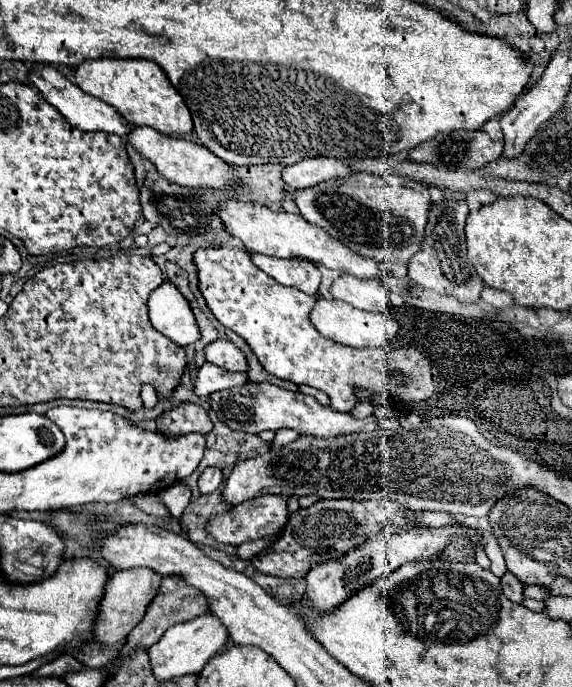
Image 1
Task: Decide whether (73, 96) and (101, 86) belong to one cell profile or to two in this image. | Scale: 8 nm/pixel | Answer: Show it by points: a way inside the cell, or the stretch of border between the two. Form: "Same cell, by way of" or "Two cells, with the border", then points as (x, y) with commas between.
Two cells, with the border (76, 83), (87, 94), (99, 98), (105, 104), (115, 108), (132, 127)

